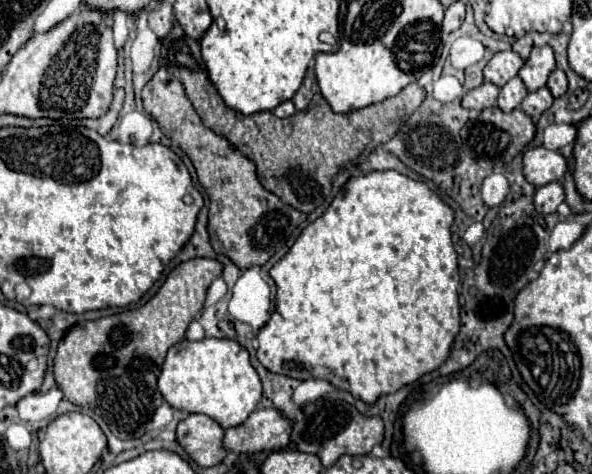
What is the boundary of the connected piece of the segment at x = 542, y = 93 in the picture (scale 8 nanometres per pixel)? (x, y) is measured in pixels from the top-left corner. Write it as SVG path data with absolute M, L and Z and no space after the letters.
M541 88L537 92L529 92L527 98L521 102L521 108L525 114L529 114L533 118L533 122L539 120L539 116L549 110L553 104L553 96L549 92L549 88Z

